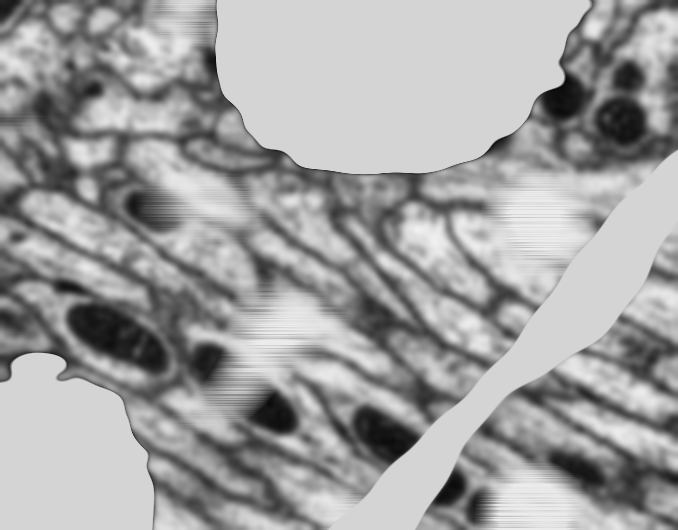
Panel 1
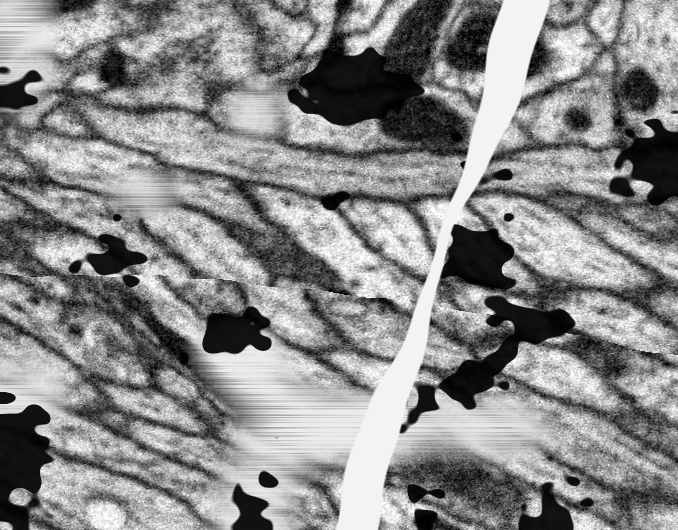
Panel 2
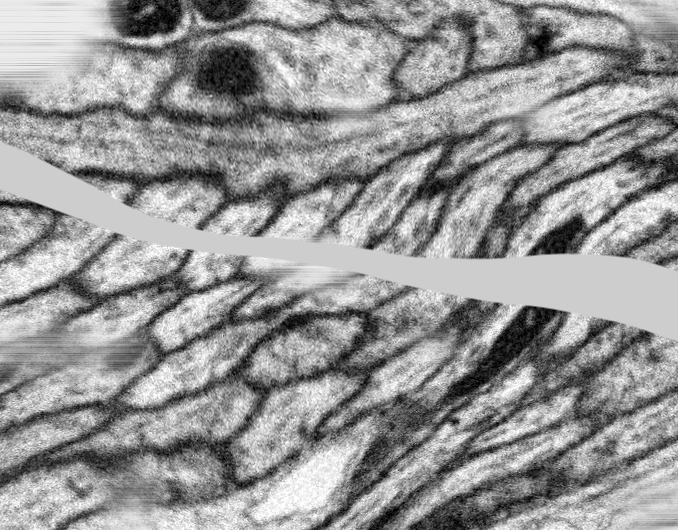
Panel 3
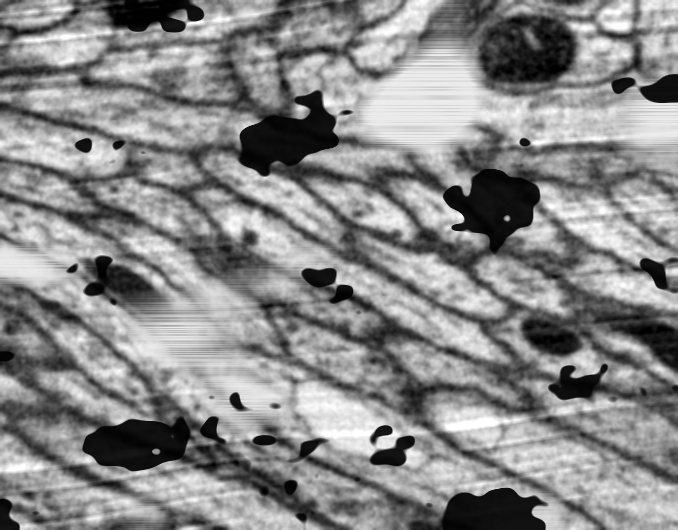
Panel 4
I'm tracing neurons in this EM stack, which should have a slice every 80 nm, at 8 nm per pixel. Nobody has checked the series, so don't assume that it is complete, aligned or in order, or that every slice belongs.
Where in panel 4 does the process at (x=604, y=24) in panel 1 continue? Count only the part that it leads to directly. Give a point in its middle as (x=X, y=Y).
(x=618, y=18)

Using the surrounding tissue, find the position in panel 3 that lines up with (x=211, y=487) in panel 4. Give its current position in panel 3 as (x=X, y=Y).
(x=433, y=523)

